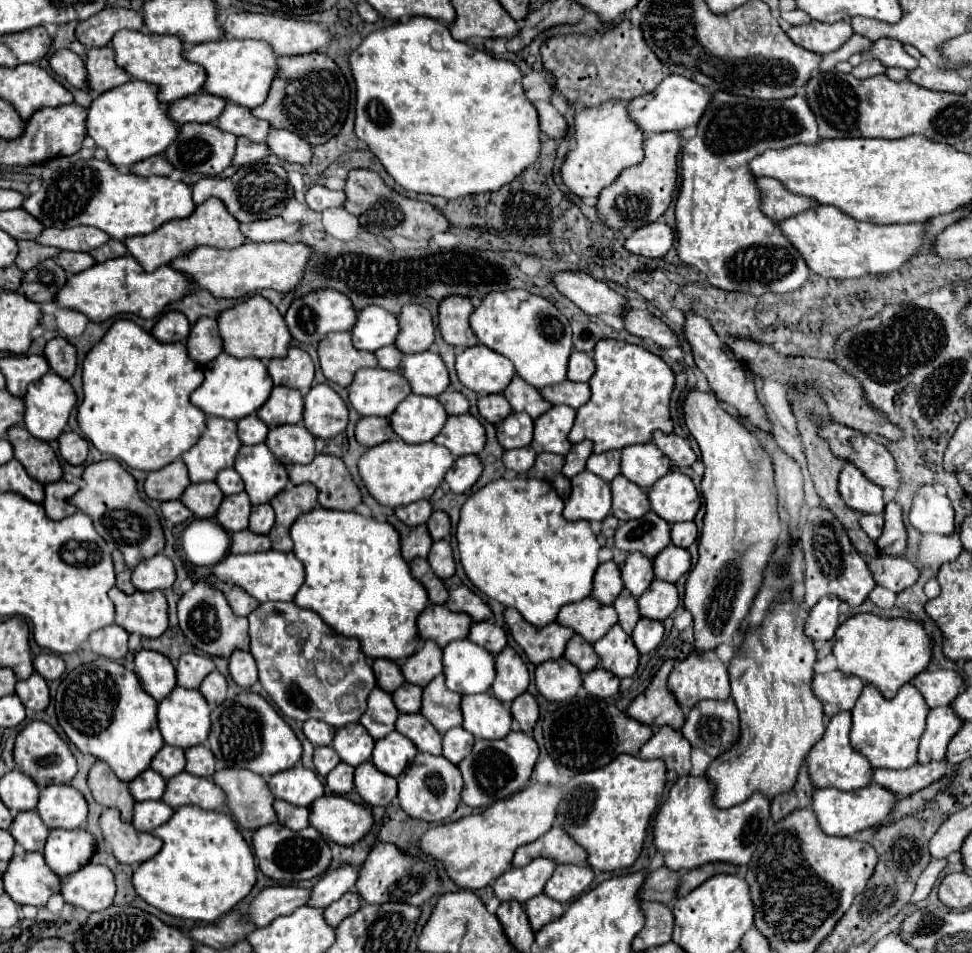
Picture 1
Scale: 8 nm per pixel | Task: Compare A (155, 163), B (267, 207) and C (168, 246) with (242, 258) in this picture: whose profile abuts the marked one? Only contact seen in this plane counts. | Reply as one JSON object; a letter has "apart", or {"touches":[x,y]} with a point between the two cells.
{"A":"apart","B":"apart","C":{"touches":[210,246]}}

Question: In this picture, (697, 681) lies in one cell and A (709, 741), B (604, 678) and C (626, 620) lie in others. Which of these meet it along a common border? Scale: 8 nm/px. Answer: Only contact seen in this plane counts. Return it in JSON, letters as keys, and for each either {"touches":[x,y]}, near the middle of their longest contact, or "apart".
{"A":{"touches":[707,699]},"B":"apart","C":"apart"}

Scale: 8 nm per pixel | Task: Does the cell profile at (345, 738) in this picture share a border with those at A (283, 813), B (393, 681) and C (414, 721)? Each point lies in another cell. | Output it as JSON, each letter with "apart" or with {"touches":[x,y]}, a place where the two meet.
{"A":"apart","B":"apart","C":"apart"}

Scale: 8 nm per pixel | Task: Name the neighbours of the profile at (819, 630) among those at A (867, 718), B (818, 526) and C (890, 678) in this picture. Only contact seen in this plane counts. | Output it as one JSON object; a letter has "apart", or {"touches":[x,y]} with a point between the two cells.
{"A":"apart","B":{"touches":[826,595]},"C":{"touches":[837,628]}}

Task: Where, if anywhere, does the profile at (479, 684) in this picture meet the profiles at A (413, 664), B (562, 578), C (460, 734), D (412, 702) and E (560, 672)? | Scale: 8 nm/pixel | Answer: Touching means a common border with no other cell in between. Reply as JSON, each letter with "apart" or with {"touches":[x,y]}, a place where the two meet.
{"A":{"touches":[442,661]},"B":"apart","C":"apart","D":"apart","E":"apart"}

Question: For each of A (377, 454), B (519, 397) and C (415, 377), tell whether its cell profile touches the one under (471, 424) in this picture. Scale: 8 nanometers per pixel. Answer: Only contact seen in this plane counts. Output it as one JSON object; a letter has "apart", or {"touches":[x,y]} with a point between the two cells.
{"A":{"touches":[445,447]},"B":"apart","C":"apart"}

